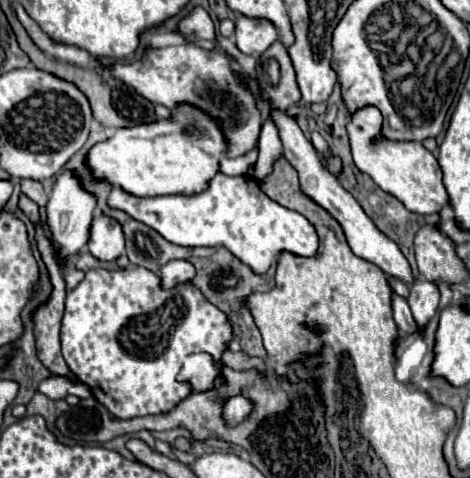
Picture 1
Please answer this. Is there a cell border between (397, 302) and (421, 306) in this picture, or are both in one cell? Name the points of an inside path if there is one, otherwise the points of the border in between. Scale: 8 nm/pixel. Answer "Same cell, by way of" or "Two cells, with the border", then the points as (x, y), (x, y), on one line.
Two cells, with the border (407, 299), (408, 305), (410, 306), (414, 319), (418, 322), (418, 325), (424, 326)

